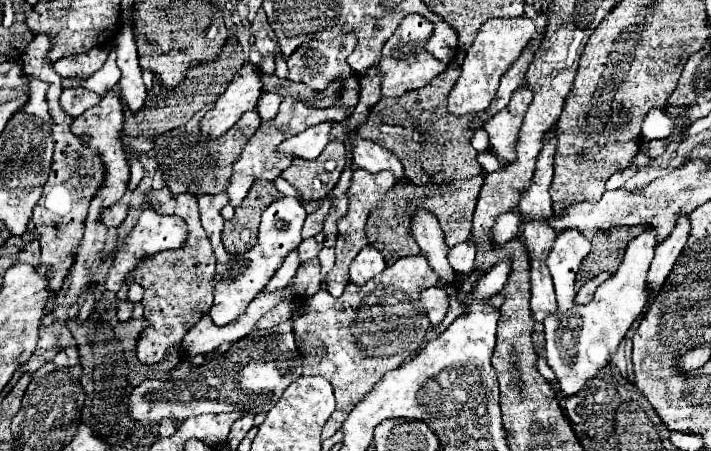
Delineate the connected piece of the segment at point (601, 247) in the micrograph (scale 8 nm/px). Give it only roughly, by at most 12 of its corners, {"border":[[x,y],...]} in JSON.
{"border":[[649,225],[599,231],[577,273],[577,287],[617,271],[631,239]]}

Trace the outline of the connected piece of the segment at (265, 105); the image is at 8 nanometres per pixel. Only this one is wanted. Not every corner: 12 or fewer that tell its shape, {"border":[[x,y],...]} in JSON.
{"border":[[263,93],[257,113],[263,121],[277,115],[281,95]]}

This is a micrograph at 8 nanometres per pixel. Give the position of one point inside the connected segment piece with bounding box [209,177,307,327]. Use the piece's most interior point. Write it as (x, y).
(280, 232)

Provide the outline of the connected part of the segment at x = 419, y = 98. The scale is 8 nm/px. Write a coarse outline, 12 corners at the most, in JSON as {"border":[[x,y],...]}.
{"border":[[449,65],[421,89],[383,97],[359,127],[415,185],[481,175],[475,113],[455,117]]}

